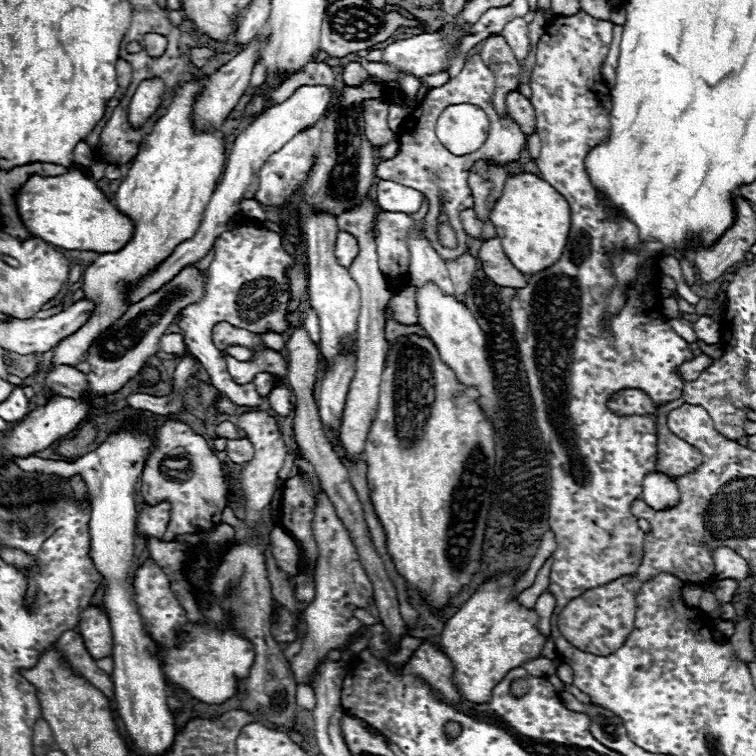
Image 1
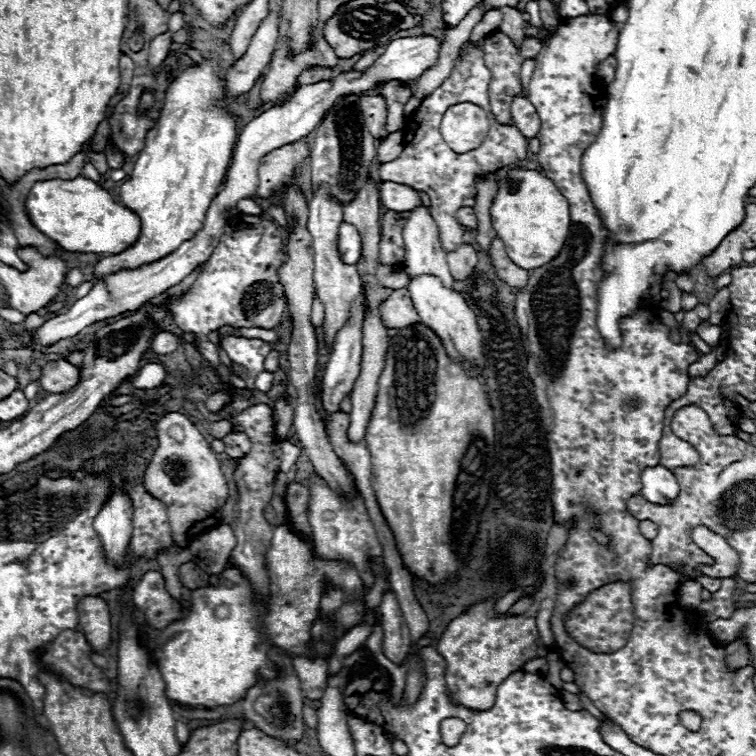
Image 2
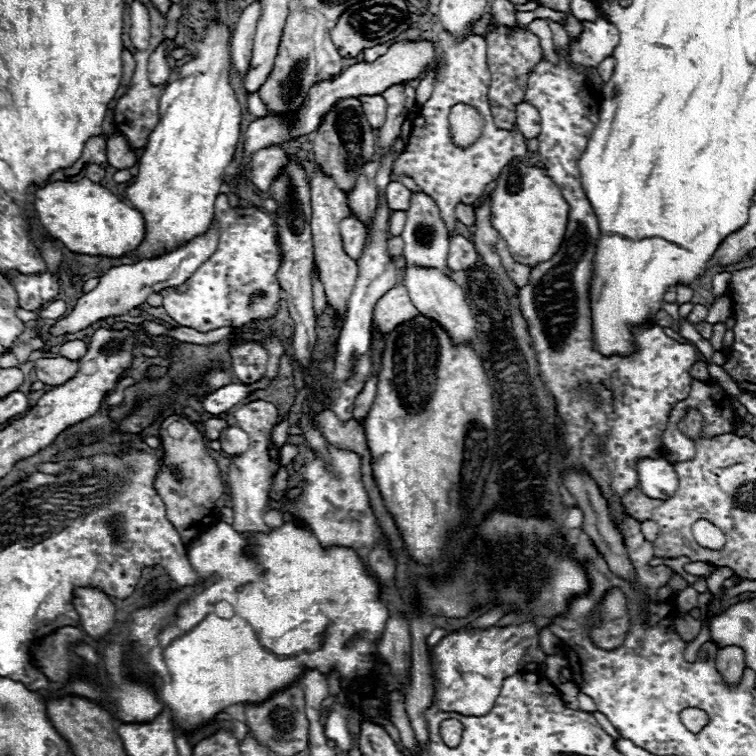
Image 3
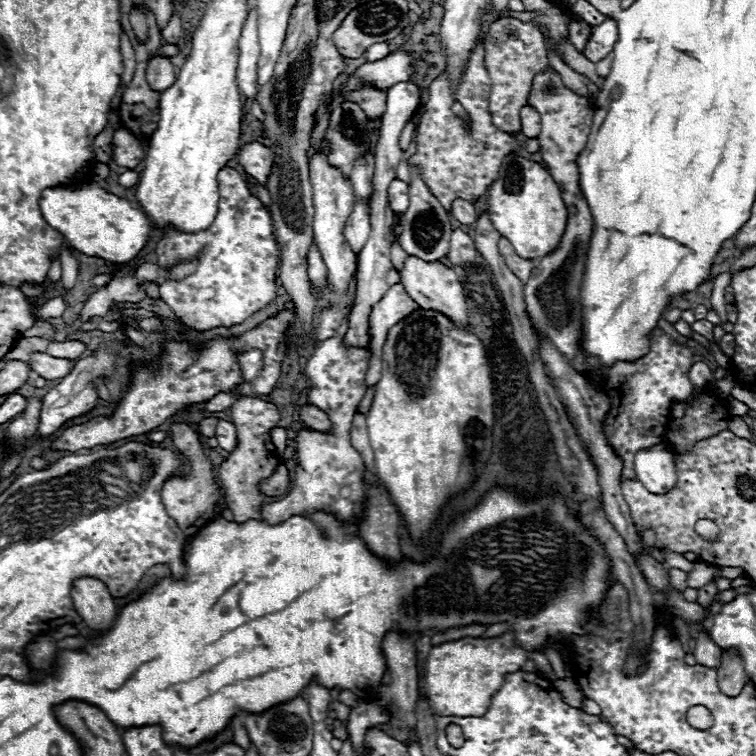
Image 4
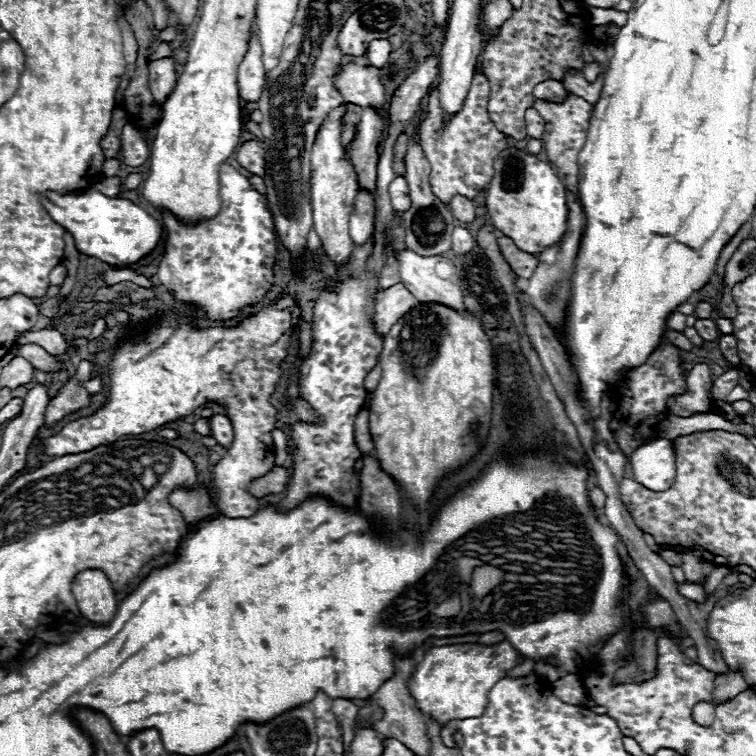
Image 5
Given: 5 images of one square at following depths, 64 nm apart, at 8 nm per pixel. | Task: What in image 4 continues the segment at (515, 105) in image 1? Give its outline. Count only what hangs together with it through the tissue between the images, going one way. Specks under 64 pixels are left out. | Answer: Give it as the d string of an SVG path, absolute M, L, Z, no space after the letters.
M524 106L520 110L522 120L522 134L528 138L538 138L540 134L540 114L532 106Z

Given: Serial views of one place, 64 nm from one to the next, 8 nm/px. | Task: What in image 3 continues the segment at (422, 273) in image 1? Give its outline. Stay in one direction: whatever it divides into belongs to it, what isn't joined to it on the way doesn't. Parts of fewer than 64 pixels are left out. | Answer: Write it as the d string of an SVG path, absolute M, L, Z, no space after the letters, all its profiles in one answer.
M412 192L412 202L410 208L406 210L408 218L404 224L404 232L402 232L402 242L404 242L404 256L406 256L406 264L418 264L418 266L426 266L426 268L438 268L444 274L450 274L450 268L446 266L446 258L448 258L448 228L440 216L440 210L436 206L436 202L420 192Z

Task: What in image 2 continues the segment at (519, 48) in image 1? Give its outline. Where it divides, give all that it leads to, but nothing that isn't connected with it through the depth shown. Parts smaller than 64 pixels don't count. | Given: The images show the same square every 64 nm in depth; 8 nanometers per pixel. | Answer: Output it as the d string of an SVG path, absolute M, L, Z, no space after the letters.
M500 6L500 10L504 14L500 30L504 34L508 34L516 44L520 44L524 38L524 26L526 26L526 22L522 20L522 12L512 8L512 6Z

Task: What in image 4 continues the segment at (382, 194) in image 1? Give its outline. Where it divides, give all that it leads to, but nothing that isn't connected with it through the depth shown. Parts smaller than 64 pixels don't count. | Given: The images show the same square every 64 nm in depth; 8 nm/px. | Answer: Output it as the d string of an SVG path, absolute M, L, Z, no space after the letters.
M392 180L388 194L390 194L390 206L392 206L392 210L396 210L396 214L400 214L408 208L408 184L406 182Z

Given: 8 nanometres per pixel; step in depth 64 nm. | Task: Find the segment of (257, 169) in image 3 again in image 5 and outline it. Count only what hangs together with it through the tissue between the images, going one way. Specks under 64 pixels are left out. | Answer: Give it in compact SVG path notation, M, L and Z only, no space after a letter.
M248 140L244 144L240 144L234 152L234 158L236 162L248 170L250 174L258 174L258 176L264 176L264 148L260 146L260 142L256 140Z

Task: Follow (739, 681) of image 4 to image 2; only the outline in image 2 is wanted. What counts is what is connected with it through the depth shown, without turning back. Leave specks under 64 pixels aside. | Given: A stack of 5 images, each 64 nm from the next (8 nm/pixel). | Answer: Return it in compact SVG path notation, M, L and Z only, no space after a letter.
M732 642L726 646L726 666L730 670L738 670L750 664L750 652L744 642Z

